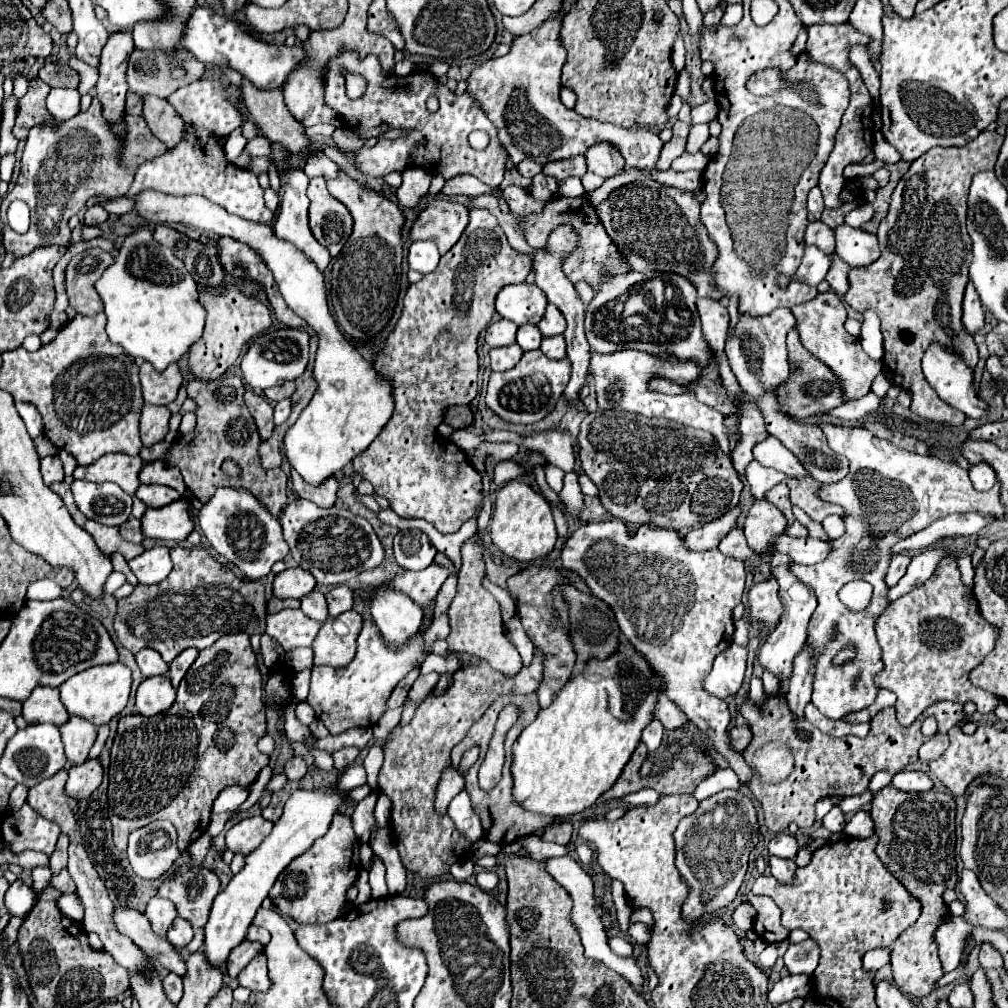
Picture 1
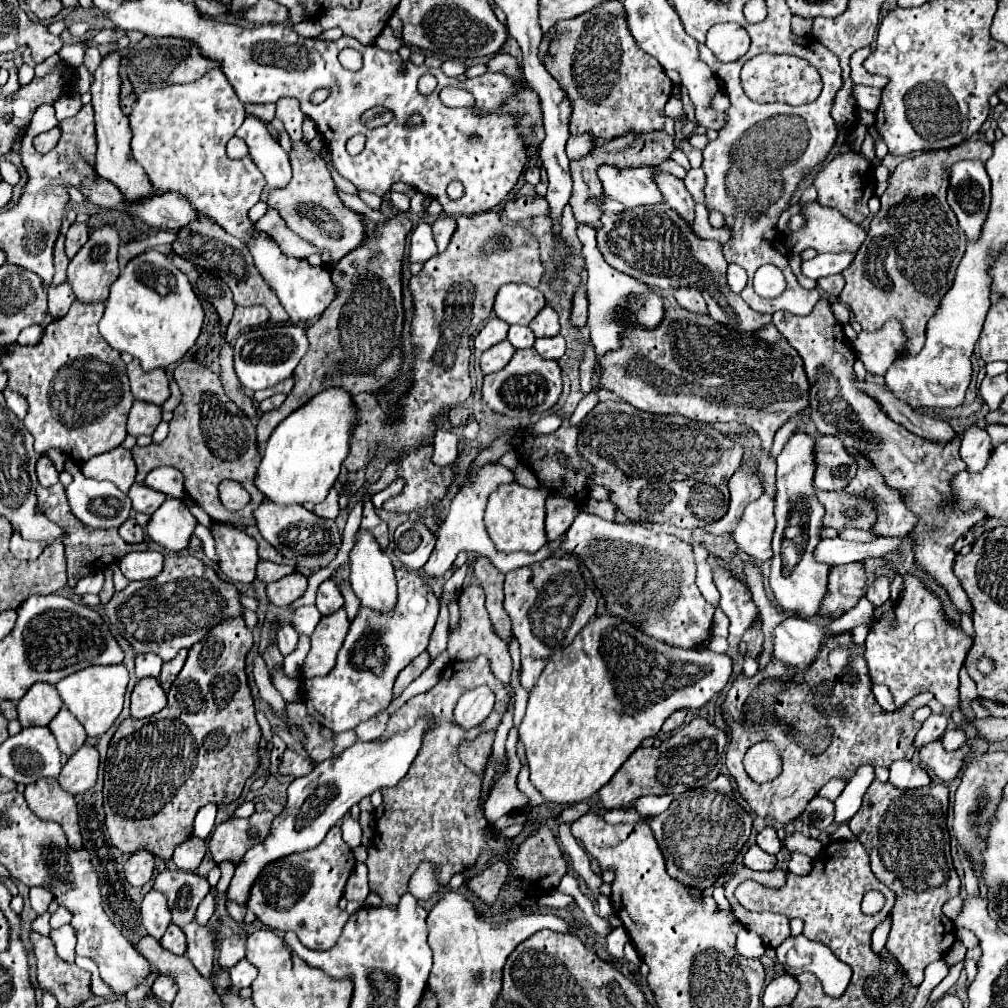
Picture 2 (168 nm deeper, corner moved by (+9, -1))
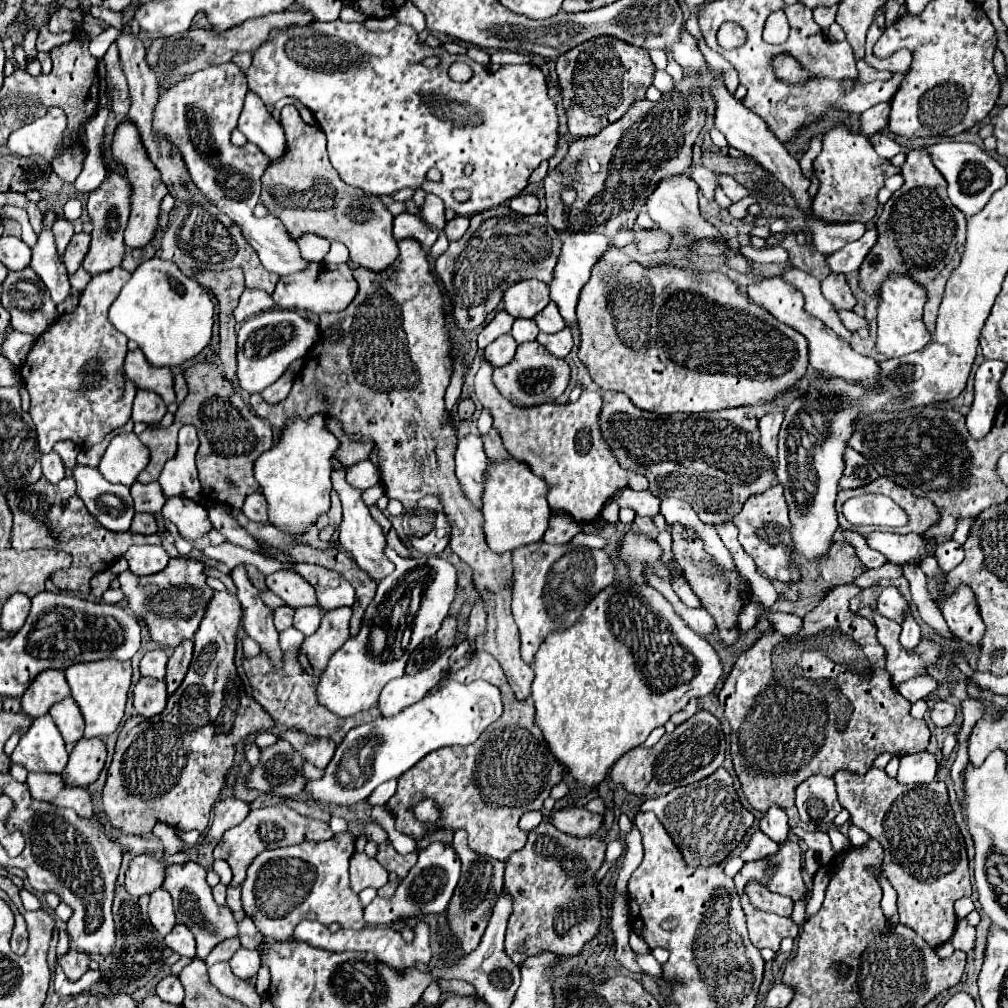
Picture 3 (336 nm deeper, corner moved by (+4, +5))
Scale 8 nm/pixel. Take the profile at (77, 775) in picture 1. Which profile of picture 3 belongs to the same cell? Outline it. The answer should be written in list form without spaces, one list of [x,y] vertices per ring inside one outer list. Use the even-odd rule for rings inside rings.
[[[82,738],[72,750],[70,760],[62,772],[62,778],[68,786],[88,786],[100,776],[104,760],[106,760],[104,740]]]

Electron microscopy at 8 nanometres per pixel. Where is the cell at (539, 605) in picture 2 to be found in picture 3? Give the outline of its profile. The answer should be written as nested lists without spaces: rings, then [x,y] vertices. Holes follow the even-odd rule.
[[[534,542],[514,550],[512,614],[520,628],[522,660],[526,664],[532,664],[546,634],[572,626],[586,608],[586,602],[590,602],[602,586],[614,582],[614,570],[616,566],[606,552],[588,546],[550,546],[546,542]]]

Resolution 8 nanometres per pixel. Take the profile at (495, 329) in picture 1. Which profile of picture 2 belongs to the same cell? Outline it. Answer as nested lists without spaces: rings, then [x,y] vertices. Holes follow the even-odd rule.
[[[491,318],[491,320],[479,330],[479,334],[475,336],[475,342],[473,342],[473,344],[475,344],[477,350],[485,352],[485,350],[491,348],[493,344],[503,342],[503,340],[507,338],[507,330],[509,330],[509,326],[507,326],[503,320]]]

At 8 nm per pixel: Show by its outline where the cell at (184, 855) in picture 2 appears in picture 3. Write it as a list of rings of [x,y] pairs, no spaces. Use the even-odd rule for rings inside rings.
[[[222,796],[222,800],[218,798],[218,802],[214,804],[212,826],[210,826],[208,834],[204,836],[204,840],[220,840],[224,830],[228,830],[234,824],[238,824],[240,820],[244,820],[249,812],[249,804],[236,800],[234,796]]]

